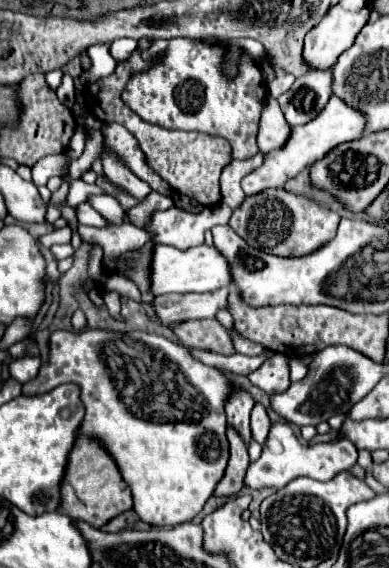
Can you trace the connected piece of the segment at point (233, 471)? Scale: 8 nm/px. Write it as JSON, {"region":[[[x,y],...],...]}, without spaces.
{"region":[[[228,428],[228,440],[230,440],[230,462],[228,462],[226,474],[222,476],[214,492],[214,496],[220,496],[220,498],[234,496],[244,488],[244,476],[248,468],[248,450],[232,428]]]}

